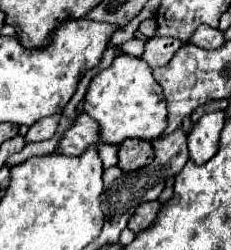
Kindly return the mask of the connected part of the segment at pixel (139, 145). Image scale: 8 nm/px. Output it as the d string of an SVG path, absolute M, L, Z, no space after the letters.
M126 139L120 145L118 159L120 159L118 167L122 171L136 171L140 167L146 167L154 159L152 143L144 139Z

